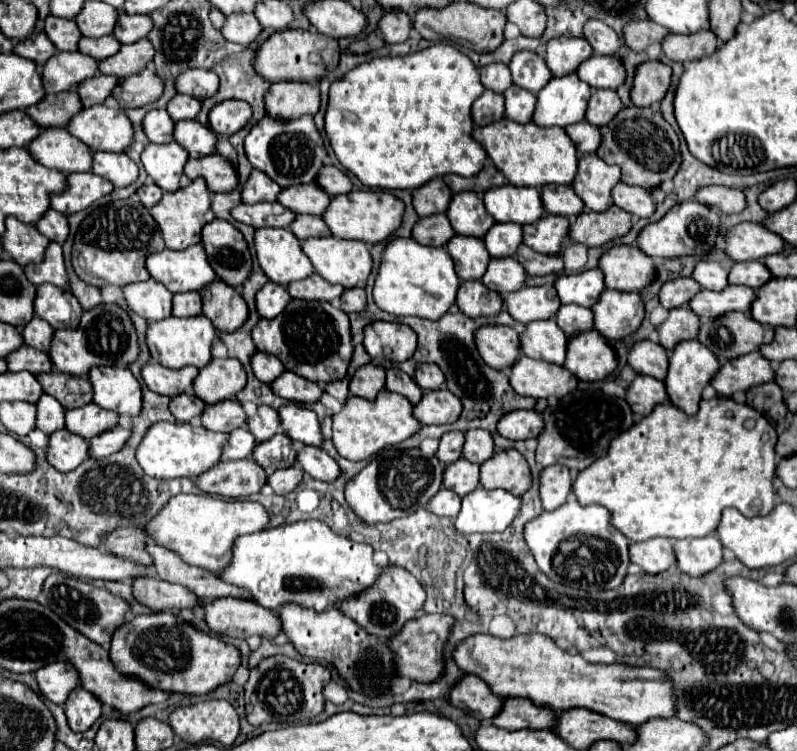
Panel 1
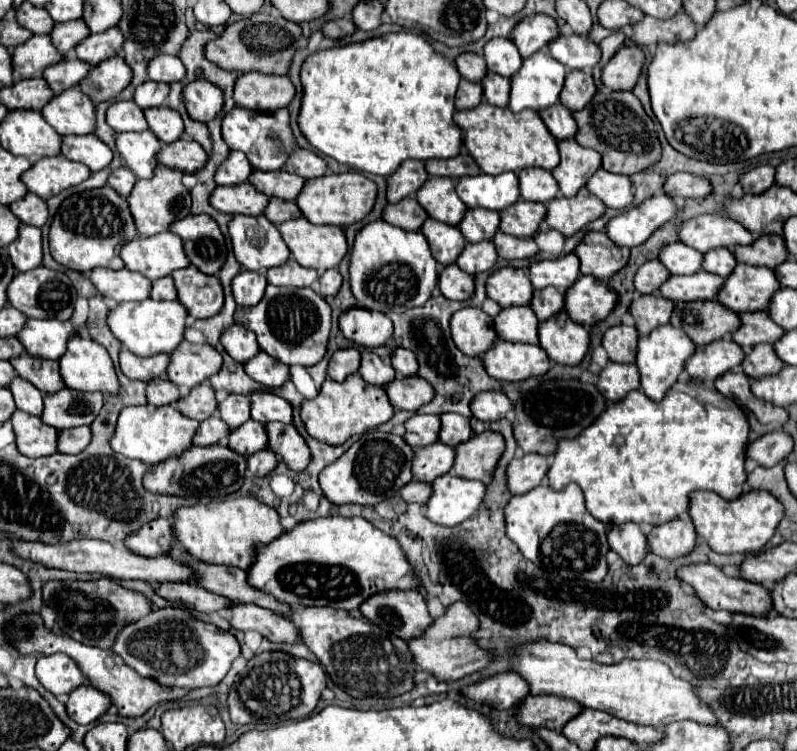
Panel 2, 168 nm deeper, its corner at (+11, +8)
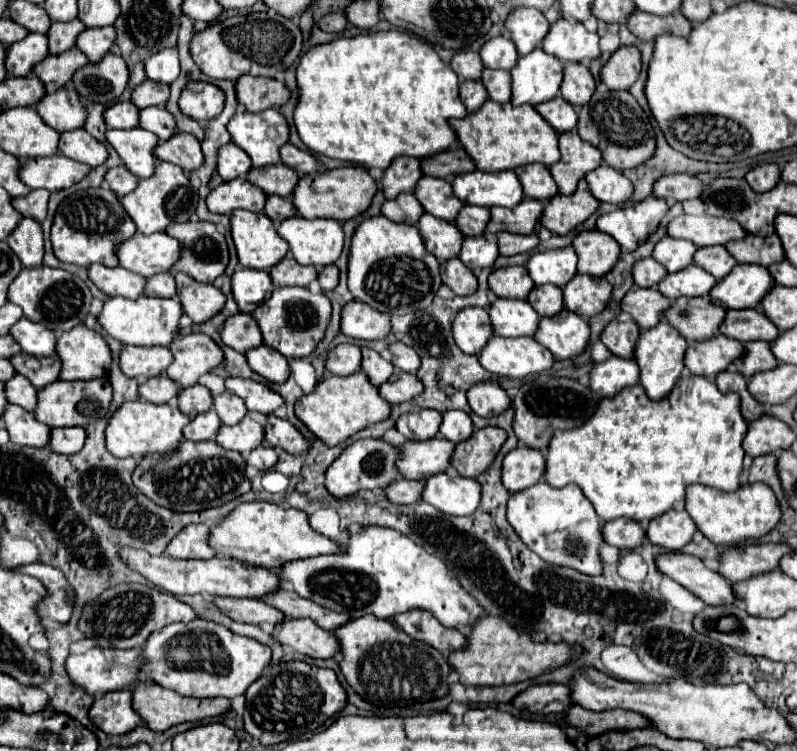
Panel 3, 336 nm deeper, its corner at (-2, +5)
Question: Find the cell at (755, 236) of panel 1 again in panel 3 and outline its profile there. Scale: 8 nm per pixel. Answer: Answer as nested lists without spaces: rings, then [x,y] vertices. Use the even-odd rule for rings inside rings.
[[[682,214],[668,222],[666,234],[672,238],[684,238],[702,246],[714,246],[714,244],[726,244],[730,240],[744,238],[746,232],[742,226],[730,218],[714,218],[714,216],[688,216]]]

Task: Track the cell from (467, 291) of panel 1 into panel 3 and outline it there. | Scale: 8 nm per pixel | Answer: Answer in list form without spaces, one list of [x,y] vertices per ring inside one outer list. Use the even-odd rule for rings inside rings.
[[[450,258],[444,264],[440,264],[440,276],[442,282],[458,296],[474,294],[478,288],[478,280],[458,258]]]

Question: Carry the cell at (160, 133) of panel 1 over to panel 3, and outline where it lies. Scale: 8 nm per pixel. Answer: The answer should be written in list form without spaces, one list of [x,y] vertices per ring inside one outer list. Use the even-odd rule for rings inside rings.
[[[116,102],[110,108],[104,110],[104,122],[108,128],[136,128],[136,118],[138,118],[138,108],[132,106],[130,102]]]

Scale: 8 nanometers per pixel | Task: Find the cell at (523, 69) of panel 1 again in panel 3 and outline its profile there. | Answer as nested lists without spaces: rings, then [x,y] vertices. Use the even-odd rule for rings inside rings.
[[[506,36],[490,38],[480,48],[480,58],[486,68],[500,68],[500,70],[512,70],[518,58],[516,46],[512,46],[512,40]]]

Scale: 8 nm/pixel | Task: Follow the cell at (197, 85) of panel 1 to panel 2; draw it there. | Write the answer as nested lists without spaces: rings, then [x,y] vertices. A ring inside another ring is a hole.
[[[157,55],[155,59],[151,59],[147,71],[151,81],[163,81],[163,83],[181,81],[187,75],[185,65],[175,55]]]

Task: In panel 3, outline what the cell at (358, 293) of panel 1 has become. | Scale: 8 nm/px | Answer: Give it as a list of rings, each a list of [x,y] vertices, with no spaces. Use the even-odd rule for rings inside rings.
[[[334,264],[330,266],[324,266],[320,272],[318,272],[318,282],[322,286],[324,292],[328,290],[334,290],[338,286],[338,268]]]

